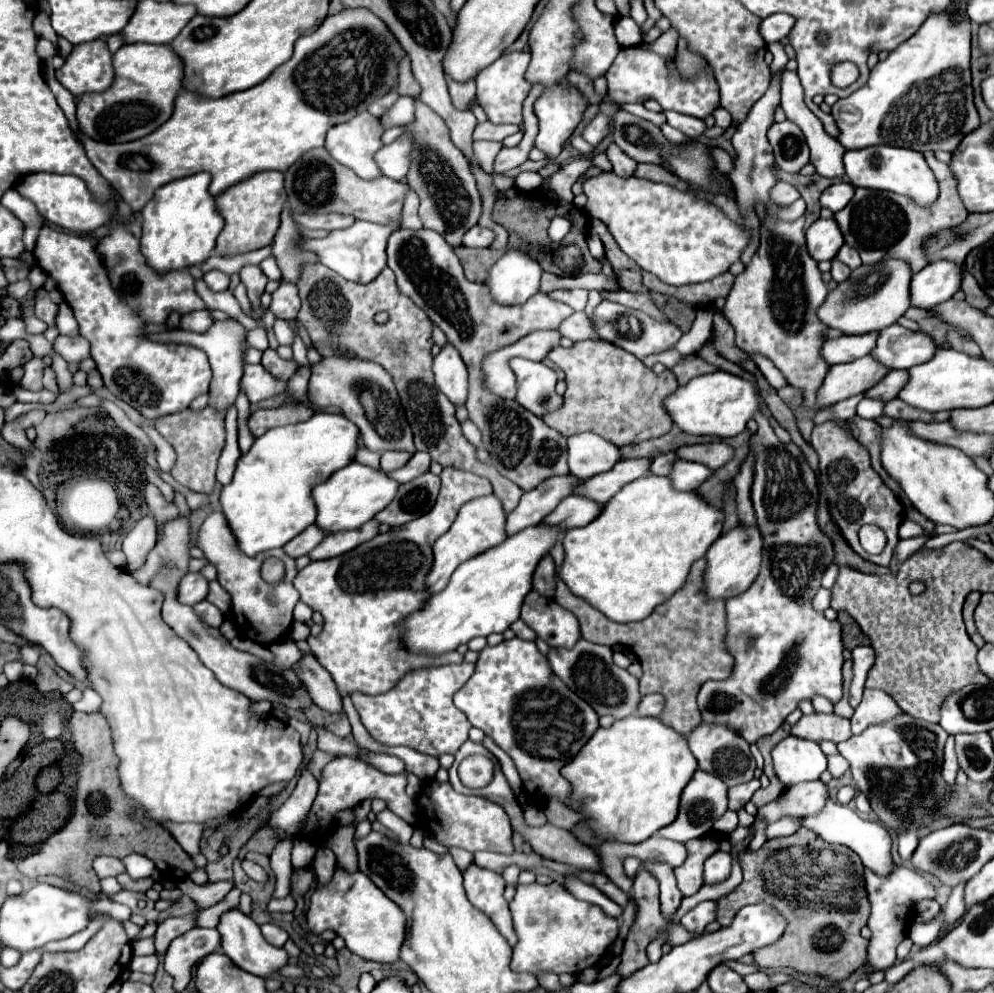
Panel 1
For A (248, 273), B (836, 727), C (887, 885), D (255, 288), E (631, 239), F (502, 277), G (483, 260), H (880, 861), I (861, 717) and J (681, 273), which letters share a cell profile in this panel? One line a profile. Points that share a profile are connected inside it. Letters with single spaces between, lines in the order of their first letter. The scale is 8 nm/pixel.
A D
B
C
E J
F
G
H
I

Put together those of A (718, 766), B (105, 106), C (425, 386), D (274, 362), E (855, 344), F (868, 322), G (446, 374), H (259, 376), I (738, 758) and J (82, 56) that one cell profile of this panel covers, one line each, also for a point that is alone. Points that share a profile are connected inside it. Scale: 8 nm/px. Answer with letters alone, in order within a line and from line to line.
A I
B
C
D
E
F
G
H
J

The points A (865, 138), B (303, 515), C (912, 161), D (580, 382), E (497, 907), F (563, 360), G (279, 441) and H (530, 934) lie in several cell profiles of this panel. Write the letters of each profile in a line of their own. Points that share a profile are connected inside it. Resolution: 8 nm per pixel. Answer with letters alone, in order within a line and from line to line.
A
B G
C
D F
E
H

